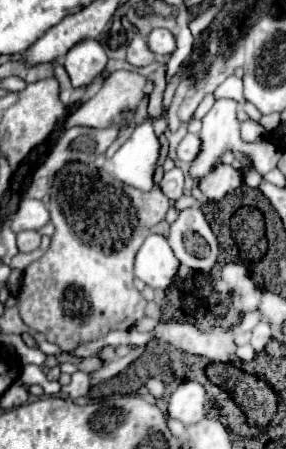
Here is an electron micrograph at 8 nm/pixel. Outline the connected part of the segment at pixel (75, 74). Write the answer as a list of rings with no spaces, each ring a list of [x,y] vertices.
[[[83,40],[75,44],[65,56],[65,70],[73,88],[89,86],[107,66],[105,48],[97,40]]]

